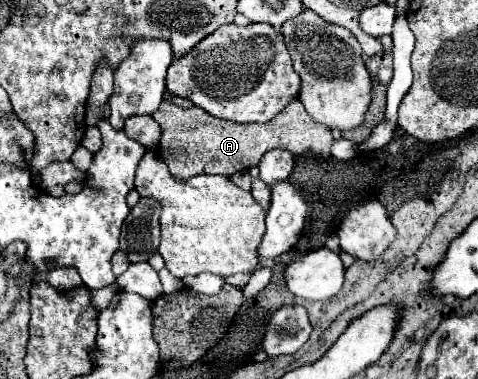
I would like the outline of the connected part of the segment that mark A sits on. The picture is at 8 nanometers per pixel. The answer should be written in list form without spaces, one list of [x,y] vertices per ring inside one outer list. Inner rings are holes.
[[[162,100],[160,108],[152,114],[152,118],[162,128],[162,140],[158,146],[158,154],[170,168],[170,174],[178,180],[188,180],[196,174],[222,174],[234,176],[236,172],[246,172],[258,166],[260,158],[272,148],[284,148],[292,154],[314,154],[320,158],[330,158],[332,148],[332,132],[314,122],[306,112],[300,100],[290,102],[278,116],[264,124],[238,124],[230,120],[220,120],[202,108],[178,108],[168,100]]]

